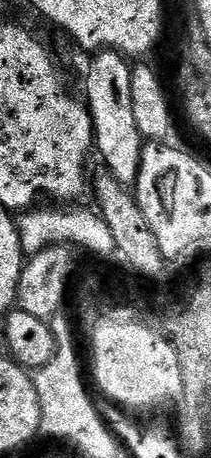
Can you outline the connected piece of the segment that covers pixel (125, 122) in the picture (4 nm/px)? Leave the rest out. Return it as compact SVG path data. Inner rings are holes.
M98 51L93 54L86 69L86 107L94 124L94 147L102 156L105 172L112 174L122 185L137 186L144 138L136 125L132 107L132 65L123 54Z

